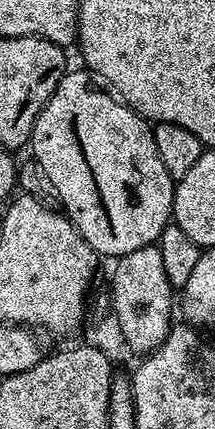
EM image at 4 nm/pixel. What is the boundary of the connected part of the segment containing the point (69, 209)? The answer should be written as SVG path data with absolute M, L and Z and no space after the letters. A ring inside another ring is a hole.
M79 68L79 70L71 69L65 74L60 80L56 92L48 100L48 104L44 104L44 108L32 128L28 150L31 150L29 153L32 155L32 158L38 161L41 167L45 169L45 175L52 182L52 188L59 194L61 209L73 226L78 229L80 236L84 236L86 243L94 249L95 255L102 256L102 254L107 254L110 260L117 260L123 258L128 252L136 252L136 248L153 246L157 243L160 232L172 220L176 180L170 175L168 168L164 168L164 160L160 160L160 152L156 152L156 140L154 139L151 123L135 112L135 110L131 110L129 106L119 101L117 97L111 96L105 89L102 89L103 91L93 90L90 87L89 77L91 78L91 75L82 68Z

